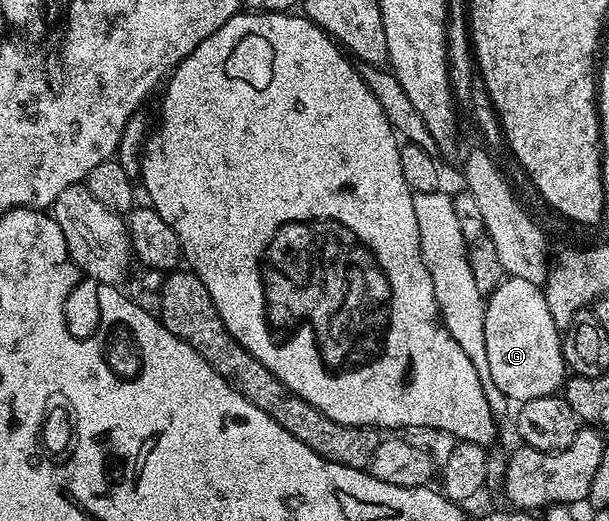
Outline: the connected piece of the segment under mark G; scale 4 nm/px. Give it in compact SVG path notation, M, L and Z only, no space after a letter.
M506 276L504 281L501 282L501 285L487 297L485 302L485 318L483 319L483 339L487 341L487 363L491 367L491 379L495 379L495 387L499 387L499 391L503 391L503 395L510 402L514 401L514 403L520 403L530 401L531 399L551 397L564 386L567 380L567 366L565 364L565 356L561 350L562 336L562 330L557 329L555 327L555 321L551 319L551 311L547 308L545 290L542 286L536 285L535 283L527 283L527 279Z

